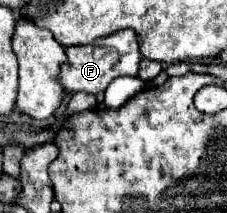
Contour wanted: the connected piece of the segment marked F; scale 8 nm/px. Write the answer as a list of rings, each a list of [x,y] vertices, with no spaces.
[[[125,28],[125,30],[119,30],[119,32],[109,34],[105,38],[99,38],[89,46],[87,44],[85,46],[69,46],[69,48],[65,48],[65,52],[67,52],[69,60],[67,60],[67,64],[61,66],[59,82],[61,82],[61,86],[67,94],[105,92],[105,88],[111,84],[113,78],[117,78],[117,76],[137,76],[139,60],[141,60],[137,34],[131,28]]]

